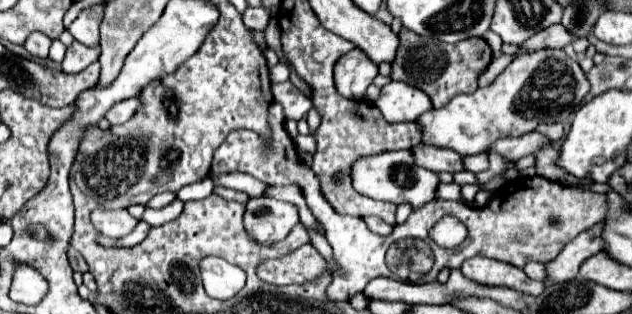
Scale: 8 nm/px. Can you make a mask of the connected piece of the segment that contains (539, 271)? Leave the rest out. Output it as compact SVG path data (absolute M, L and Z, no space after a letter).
M528 262L528 264L524 266L524 272L526 272L530 278L542 280L544 284L548 282L548 278L546 278L546 264L534 264L534 262Z

